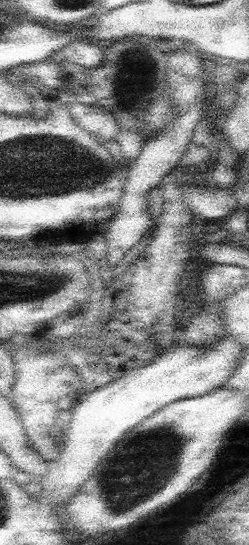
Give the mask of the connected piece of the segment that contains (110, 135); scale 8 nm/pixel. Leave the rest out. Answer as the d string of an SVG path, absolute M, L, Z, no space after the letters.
M71 101L68 103L68 106L73 119L75 119L81 127L87 129L87 131L90 131L93 135L96 135L101 141L103 141L103 139L116 141L121 127L111 111L104 107L99 107L95 103L85 104Z

